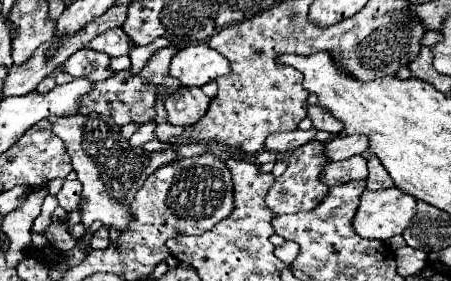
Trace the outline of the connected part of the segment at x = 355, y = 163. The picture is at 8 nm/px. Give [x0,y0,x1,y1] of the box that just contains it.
[321,156,367,186]

